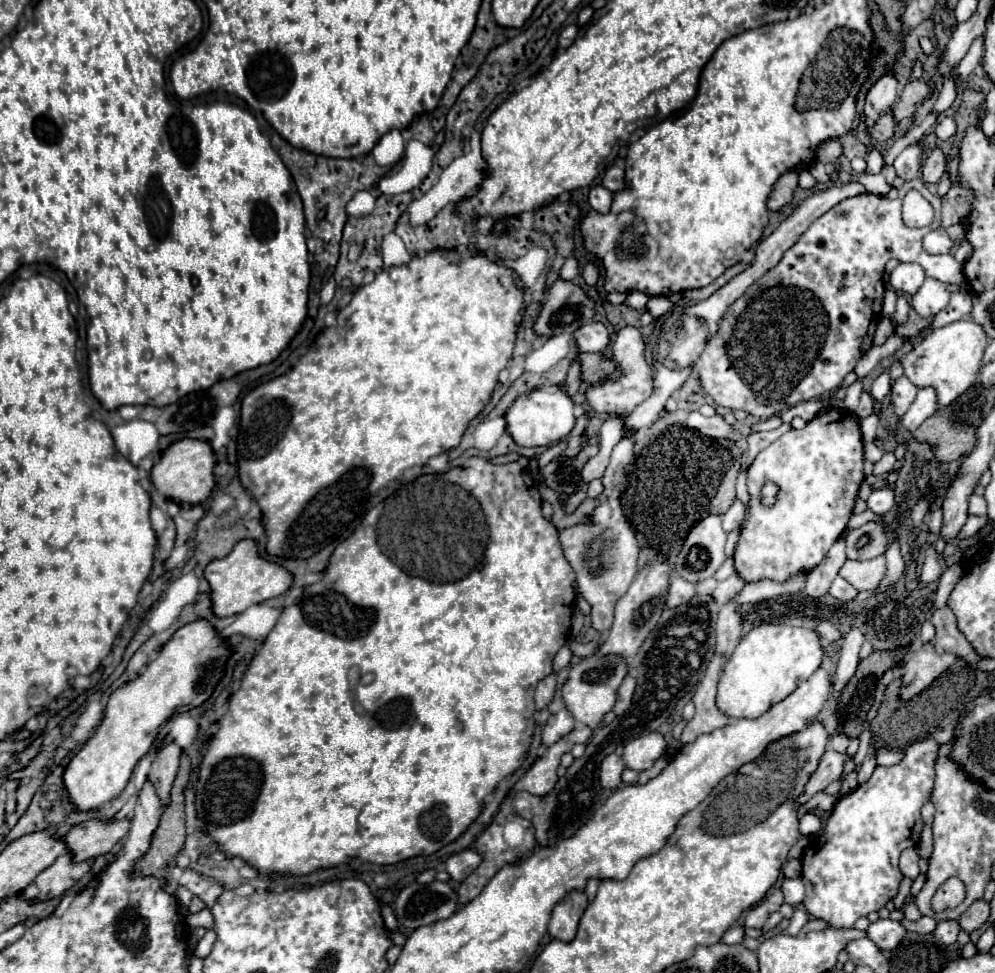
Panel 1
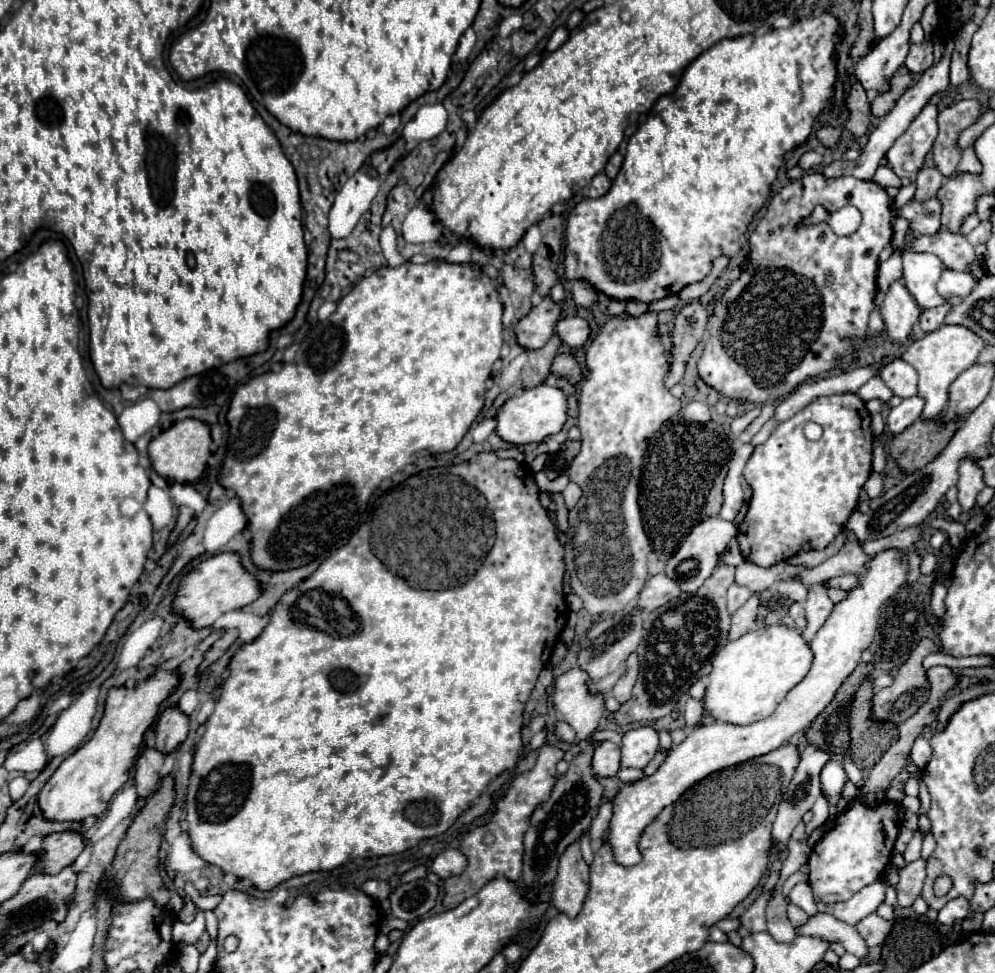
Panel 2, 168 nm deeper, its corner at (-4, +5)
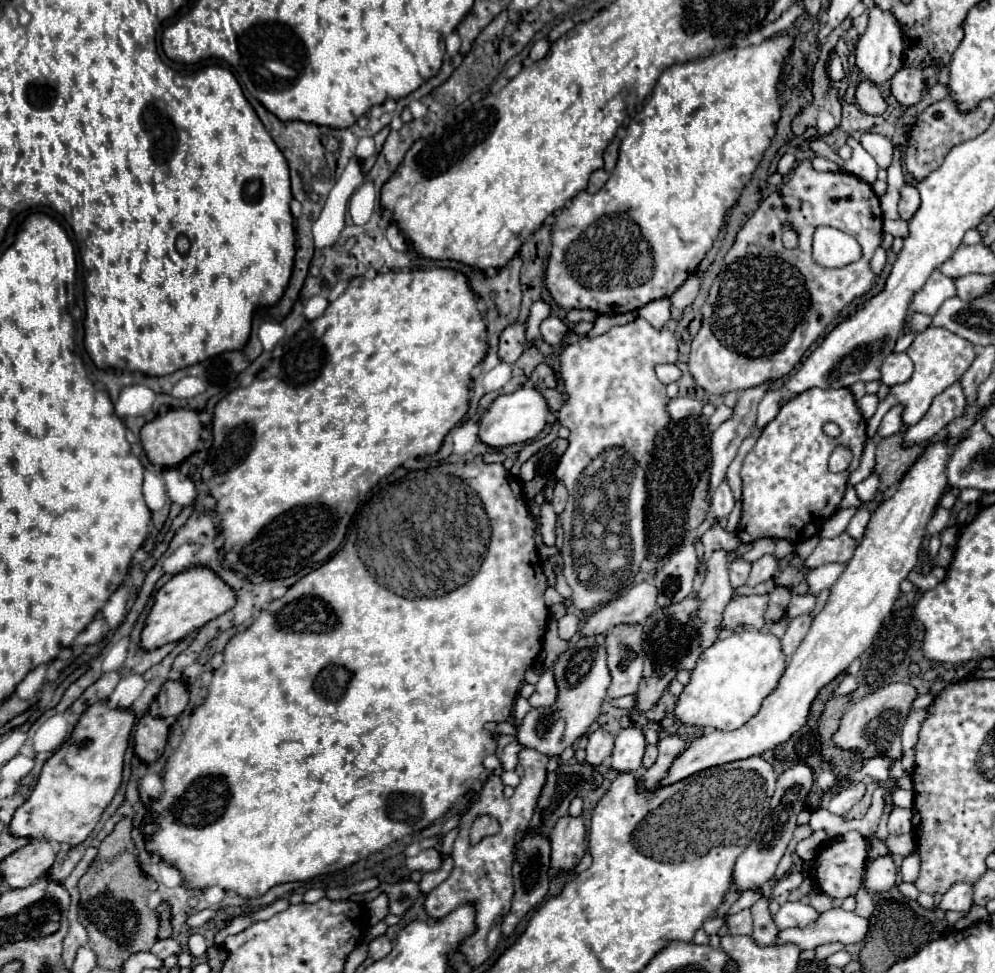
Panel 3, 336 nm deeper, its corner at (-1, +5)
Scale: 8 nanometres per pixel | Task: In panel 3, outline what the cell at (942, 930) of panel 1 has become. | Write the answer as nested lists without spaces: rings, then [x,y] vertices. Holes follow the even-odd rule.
[[[953,884],[953,888],[949,888],[949,890],[943,894],[939,908],[941,908],[943,912],[949,912],[949,910],[967,912],[967,910],[973,906],[971,894],[973,894],[973,888],[971,888],[969,884]]]

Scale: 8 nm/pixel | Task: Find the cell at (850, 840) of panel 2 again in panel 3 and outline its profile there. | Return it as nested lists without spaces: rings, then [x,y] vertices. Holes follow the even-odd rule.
[[[847,832],[841,838],[831,840],[827,846],[819,850],[819,854],[813,860],[811,878],[815,880],[817,888],[829,894],[831,898],[847,898],[853,896],[861,886],[861,876],[867,864],[867,842],[859,832]]]

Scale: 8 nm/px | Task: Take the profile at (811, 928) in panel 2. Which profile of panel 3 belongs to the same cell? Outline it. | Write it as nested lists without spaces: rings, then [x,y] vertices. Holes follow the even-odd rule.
[[[785,902],[775,914],[775,924],[779,930],[787,928],[805,928],[813,924],[821,914],[813,906],[805,906],[801,902]]]

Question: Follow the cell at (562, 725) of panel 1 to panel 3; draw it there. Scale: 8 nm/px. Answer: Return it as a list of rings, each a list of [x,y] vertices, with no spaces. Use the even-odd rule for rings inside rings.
[[[511,742],[509,746],[505,746],[503,750],[503,756],[501,756],[501,762],[503,762],[503,768],[505,770],[515,770],[517,764],[519,764],[519,752],[523,750],[525,746],[521,742]]]

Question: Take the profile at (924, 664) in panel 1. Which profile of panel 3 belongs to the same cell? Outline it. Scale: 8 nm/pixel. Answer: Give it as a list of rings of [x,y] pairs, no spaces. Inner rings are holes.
[[[895,682],[883,686],[869,696],[849,704],[847,712],[841,718],[841,726],[833,736],[835,746],[845,750],[863,750],[863,758],[869,760],[877,754],[887,754],[893,758],[901,758],[901,728],[911,712],[913,700],[917,698],[917,690],[907,682]]]

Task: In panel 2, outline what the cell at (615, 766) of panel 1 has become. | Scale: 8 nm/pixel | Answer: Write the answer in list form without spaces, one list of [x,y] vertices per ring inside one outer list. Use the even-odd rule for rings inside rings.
[[[600,742],[592,754],[592,770],[596,776],[614,776],[620,770],[620,746],[614,742]]]

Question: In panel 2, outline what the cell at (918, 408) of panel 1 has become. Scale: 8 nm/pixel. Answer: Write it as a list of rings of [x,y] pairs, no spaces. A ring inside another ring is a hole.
[[[918,396],[902,400],[902,404],[896,406],[896,408],[892,408],[890,414],[888,414],[888,418],[886,418],[888,430],[892,434],[900,434],[902,430],[906,430],[912,422],[918,420],[918,416],[922,412],[922,406],[924,406],[924,400],[918,398]]]

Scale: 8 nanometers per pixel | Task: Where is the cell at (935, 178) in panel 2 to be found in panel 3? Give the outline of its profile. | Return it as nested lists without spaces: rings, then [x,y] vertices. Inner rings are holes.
[[[903,186],[899,194],[901,194],[901,200],[899,200],[899,216],[903,220],[911,220],[915,216],[917,208],[921,206],[919,192],[913,186]]]

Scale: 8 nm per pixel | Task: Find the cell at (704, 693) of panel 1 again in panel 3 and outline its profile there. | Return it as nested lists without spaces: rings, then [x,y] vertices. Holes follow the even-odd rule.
[[[763,556],[761,560],[753,562],[753,570],[749,574],[749,580],[747,580],[747,586],[757,586],[759,582],[765,582],[769,578],[773,578],[773,574],[777,572],[777,560],[775,556]]]

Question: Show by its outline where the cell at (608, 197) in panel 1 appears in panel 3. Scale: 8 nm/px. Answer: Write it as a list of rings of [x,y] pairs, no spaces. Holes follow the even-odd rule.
[[[597,170],[597,172],[593,172],[593,176],[589,178],[587,192],[589,192],[589,194],[595,194],[595,192],[599,192],[599,190],[605,186],[607,178],[609,178],[609,174],[607,174],[605,170]]]

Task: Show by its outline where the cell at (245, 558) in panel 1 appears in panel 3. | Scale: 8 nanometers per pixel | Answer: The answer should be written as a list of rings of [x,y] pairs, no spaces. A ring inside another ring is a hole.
[[[191,566],[175,574],[167,584],[163,584],[155,596],[155,604],[147,616],[147,626],[141,632],[141,646],[145,650],[159,648],[167,642],[179,642],[187,634],[203,628],[209,620],[225,614],[235,606],[235,590],[209,566]]]

